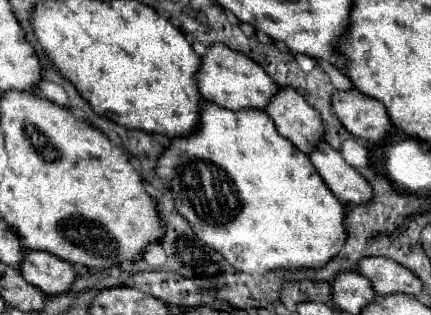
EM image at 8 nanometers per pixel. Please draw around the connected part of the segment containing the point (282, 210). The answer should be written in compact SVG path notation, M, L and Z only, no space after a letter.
M205 102L201 108L201 128L197 132L193 132L191 136L185 138L173 138L171 146L163 152L163 156L159 158L157 164L157 176L163 182L171 184L171 194L175 198L175 206L177 210L187 218L187 222L191 224L193 232L197 236L201 236L201 240L215 248L217 252L221 252L225 256L225 260L235 266L239 272L245 274L267 274L271 270L299 270L299 268L319 268L325 266L333 256L339 254L339 250L345 244L345 206L335 198L335 194L329 190L329 186L323 184L323 178L319 176L319 172L315 170L315 166L311 164L309 156L303 154L299 148L295 148L287 138L283 138L271 116L267 112L261 110L227 110L221 108L217 104L209 104Z

